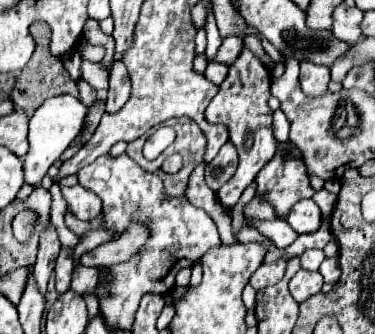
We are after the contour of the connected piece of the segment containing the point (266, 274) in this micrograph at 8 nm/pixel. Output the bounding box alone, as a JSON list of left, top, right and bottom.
[250,260,286,290]

